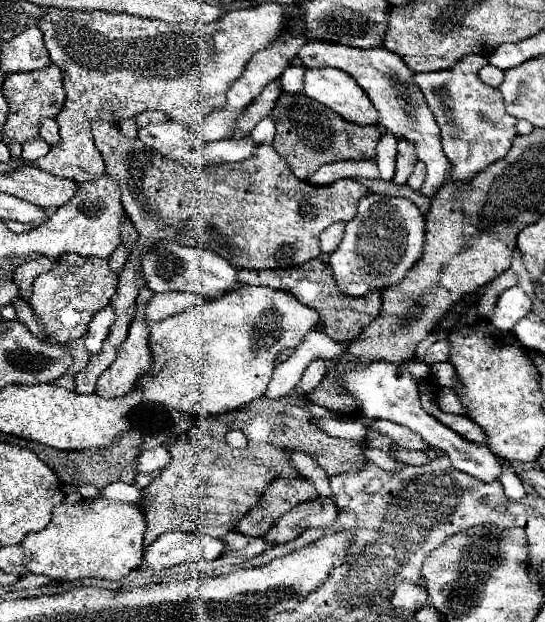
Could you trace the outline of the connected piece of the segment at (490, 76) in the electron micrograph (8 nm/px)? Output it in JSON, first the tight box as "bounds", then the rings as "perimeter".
{"bounds":[478,65,504,87],"perimeter":[[[484,65],[484,67],[480,69],[478,77],[480,77],[486,85],[490,85],[490,87],[498,87],[498,85],[502,83],[502,79],[504,79],[504,71],[502,71],[502,69],[496,69],[496,67],[492,67],[492,65]]]}

